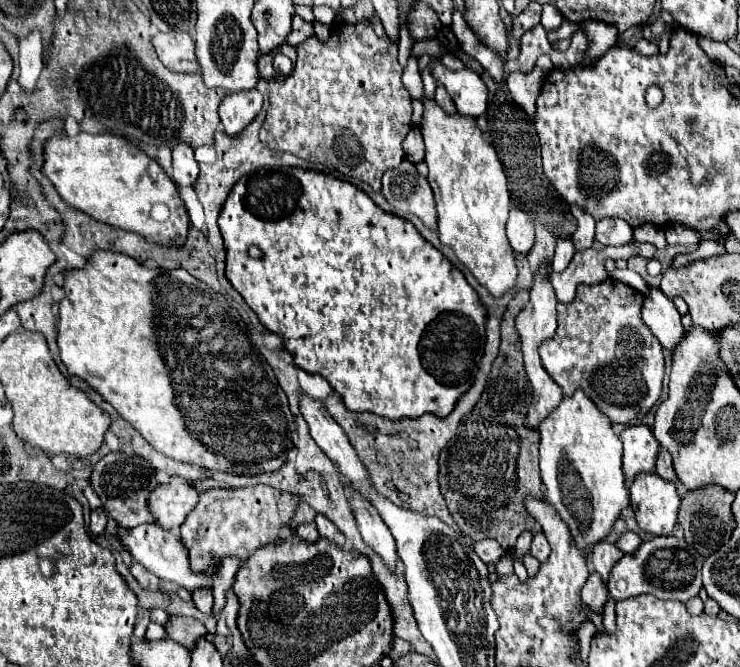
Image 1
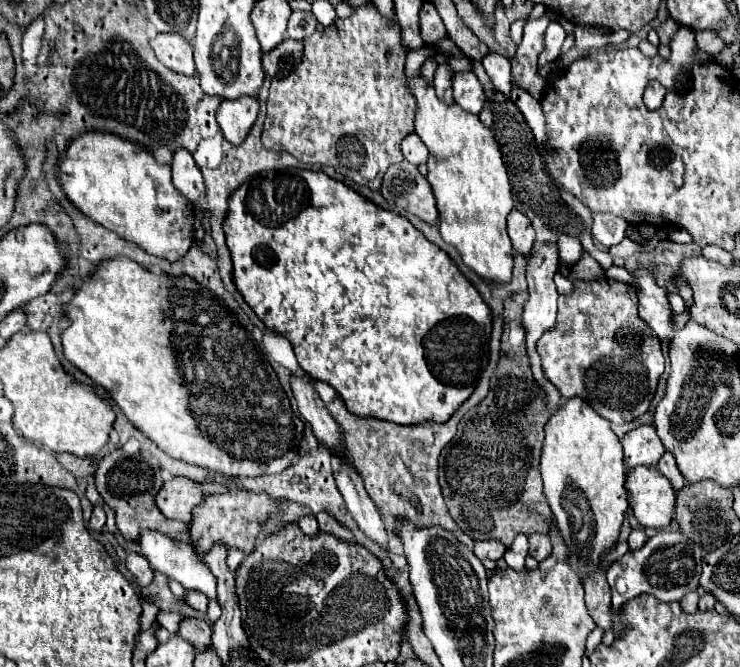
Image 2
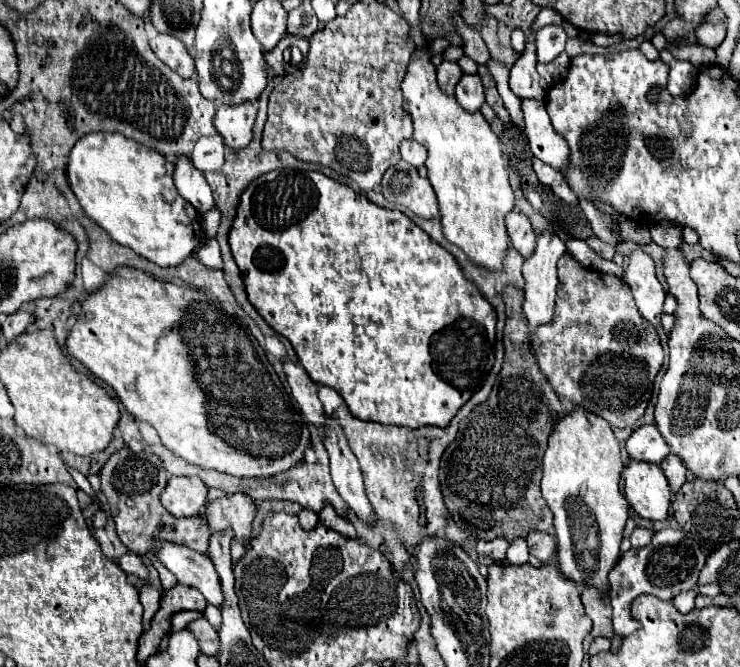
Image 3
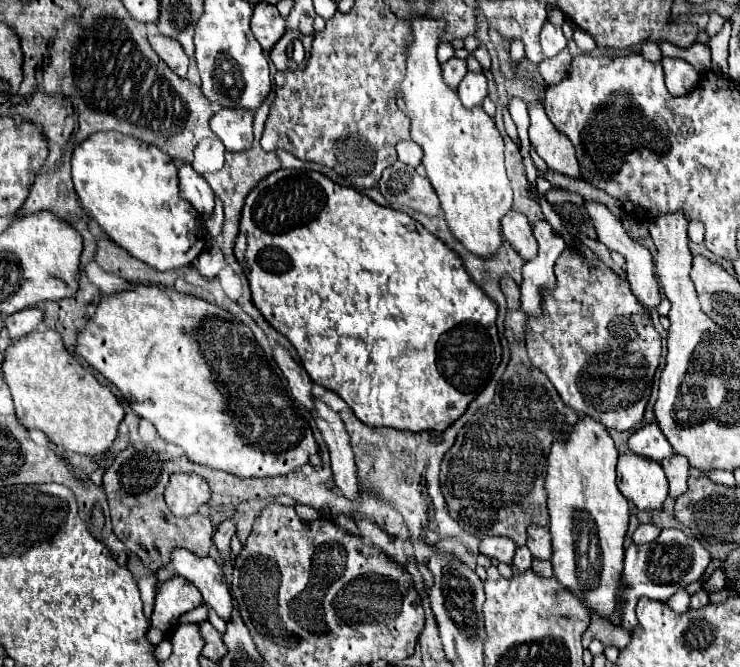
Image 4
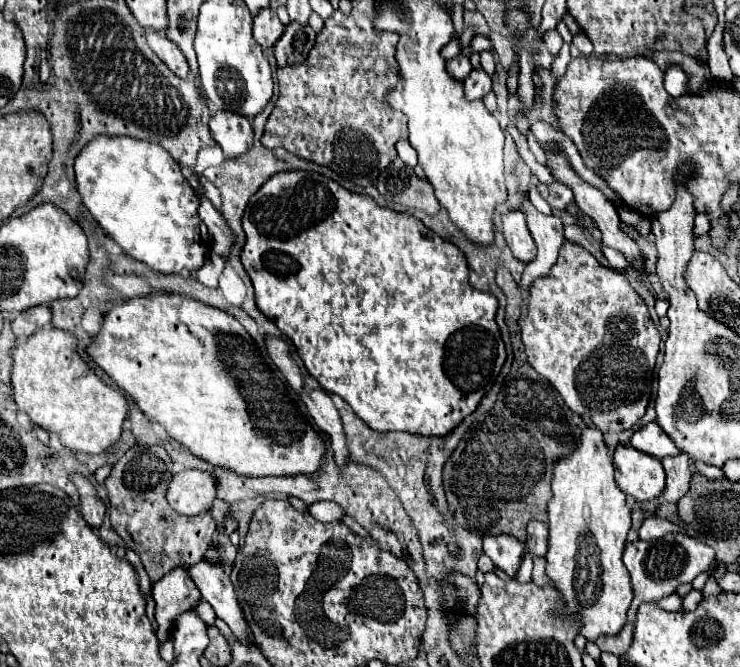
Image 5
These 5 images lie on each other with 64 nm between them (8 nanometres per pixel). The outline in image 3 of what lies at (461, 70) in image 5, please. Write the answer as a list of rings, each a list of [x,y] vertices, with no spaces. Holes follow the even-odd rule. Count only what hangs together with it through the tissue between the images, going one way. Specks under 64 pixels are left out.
[[[442,62],[436,70],[436,78],[438,78],[438,84],[440,84],[440,90],[446,94],[446,96],[454,96],[454,86],[456,82],[460,80],[462,76],[462,70],[456,62]]]

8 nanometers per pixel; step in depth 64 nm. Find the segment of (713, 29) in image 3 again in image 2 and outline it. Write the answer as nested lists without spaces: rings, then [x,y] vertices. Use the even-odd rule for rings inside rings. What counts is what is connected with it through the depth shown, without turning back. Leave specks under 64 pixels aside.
[[[696,32],[696,42],[698,42],[698,48],[708,52],[712,58],[722,54],[724,50],[724,40],[714,32]]]

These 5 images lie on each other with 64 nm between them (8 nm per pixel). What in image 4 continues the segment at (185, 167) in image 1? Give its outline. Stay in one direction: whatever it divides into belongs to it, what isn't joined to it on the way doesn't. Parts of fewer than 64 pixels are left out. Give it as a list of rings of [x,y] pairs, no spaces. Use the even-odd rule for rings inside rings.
[[[182,164],[178,168],[178,184],[184,200],[188,200],[198,214],[210,214],[214,210],[214,192],[206,184],[204,176],[198,174],[190,164]]]

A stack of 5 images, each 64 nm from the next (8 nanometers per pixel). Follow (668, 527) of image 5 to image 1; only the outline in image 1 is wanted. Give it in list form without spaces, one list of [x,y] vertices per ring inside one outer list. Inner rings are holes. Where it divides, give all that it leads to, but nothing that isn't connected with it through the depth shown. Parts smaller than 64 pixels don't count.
[[[624,532],[624,534],[618,538],[616,546],[622,550],[622,554],[630,554],[630,552],[634,552],[634,550],[640,546],[640,536],[634,534],[634,532]]]

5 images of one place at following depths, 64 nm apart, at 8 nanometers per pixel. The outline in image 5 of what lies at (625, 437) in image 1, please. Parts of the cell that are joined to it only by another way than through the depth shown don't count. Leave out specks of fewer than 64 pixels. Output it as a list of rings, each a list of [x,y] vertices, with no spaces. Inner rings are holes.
[[[650,422],[642,428],[638,428],[632,438],[630,438],[630,444],[632,448],[644,452],[644,454],[650,454],[658,460],[662,460],[664,456],[676,456],[680,454],[680,450],[676,448],[676,444],[666,436],[666,432],[656,424],[656,422]]]

